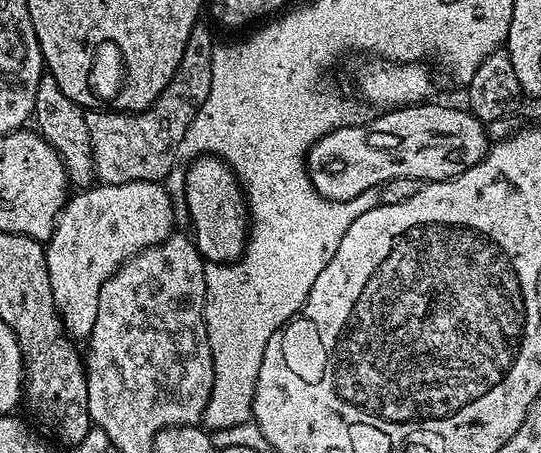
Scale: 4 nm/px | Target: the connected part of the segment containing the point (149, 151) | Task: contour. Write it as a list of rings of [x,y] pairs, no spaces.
[[[195,25],[192,33],[188,37],[188,45],[184,45],[184,57],[180,57],[180,65],[176,69],[176,73],[172,77],[172,81],[168,81],[168,85],[164,89],[164,93],[160,93],[160,97],[156,97],[156,101],[151,107],[144,108],[143,111],[111,111],[109,109],[90,109],[86,111],[86,124],[88,125],[88,137],[92,145],[92,153],[94,154],[94,173],[99,184],[105,185],[124,185],[132,181],[144,181],[145,183],[156,183],[165,180],[170,172],[175,170],[176,156],[178,155],[178,146],[180,141],[184,141],[184,133],[188,133],[188,125],[192,125],[192,121],[196,117],[196,113],[200,113],[200,109],[205,107],[208,101],[208,93],[212,91],[212,53],[216,46],[216,40],[210,36],[210,31],[203,25]]]

